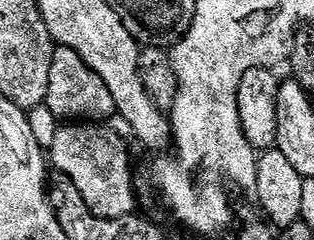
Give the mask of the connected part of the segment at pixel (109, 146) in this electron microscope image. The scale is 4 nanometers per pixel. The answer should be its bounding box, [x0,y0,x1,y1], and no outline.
[49,123,137,219]

